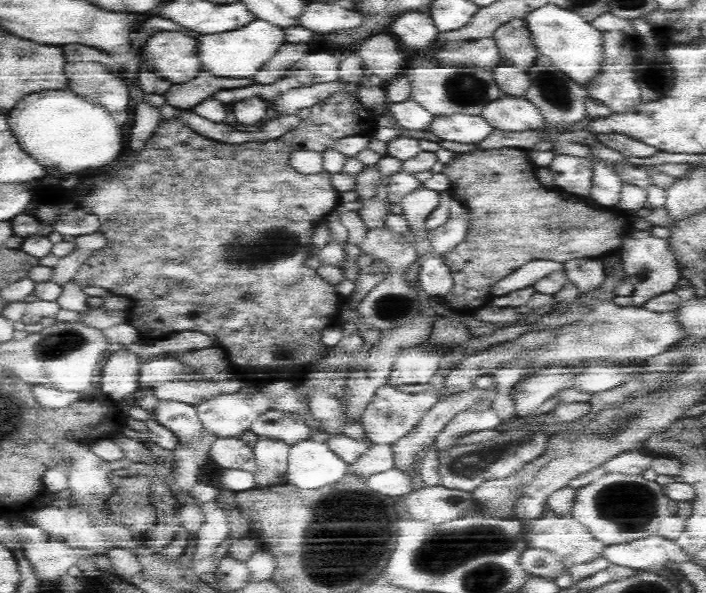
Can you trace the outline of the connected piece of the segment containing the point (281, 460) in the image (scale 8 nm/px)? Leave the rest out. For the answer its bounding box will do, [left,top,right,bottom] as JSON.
[254,438,290,474]

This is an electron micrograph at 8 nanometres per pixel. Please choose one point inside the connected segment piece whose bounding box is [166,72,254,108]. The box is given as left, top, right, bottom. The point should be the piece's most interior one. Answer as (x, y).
(188, 95)

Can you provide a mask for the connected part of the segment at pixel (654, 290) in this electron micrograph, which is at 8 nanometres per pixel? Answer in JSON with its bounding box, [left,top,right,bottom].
[622,232,682,308]

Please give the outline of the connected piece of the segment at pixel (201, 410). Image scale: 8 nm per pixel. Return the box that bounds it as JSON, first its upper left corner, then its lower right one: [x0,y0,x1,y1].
[198,394,272,438]

